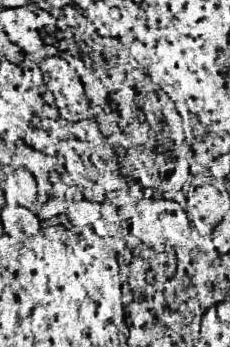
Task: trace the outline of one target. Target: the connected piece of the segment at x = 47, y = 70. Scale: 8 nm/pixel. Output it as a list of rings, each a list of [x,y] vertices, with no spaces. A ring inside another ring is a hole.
[[[59,55],[43,57],[37,67],[45,79],[45,87],[55,97],[57,115],[65,121],[83,119],[87,115],[87,103],[75,69]]]

